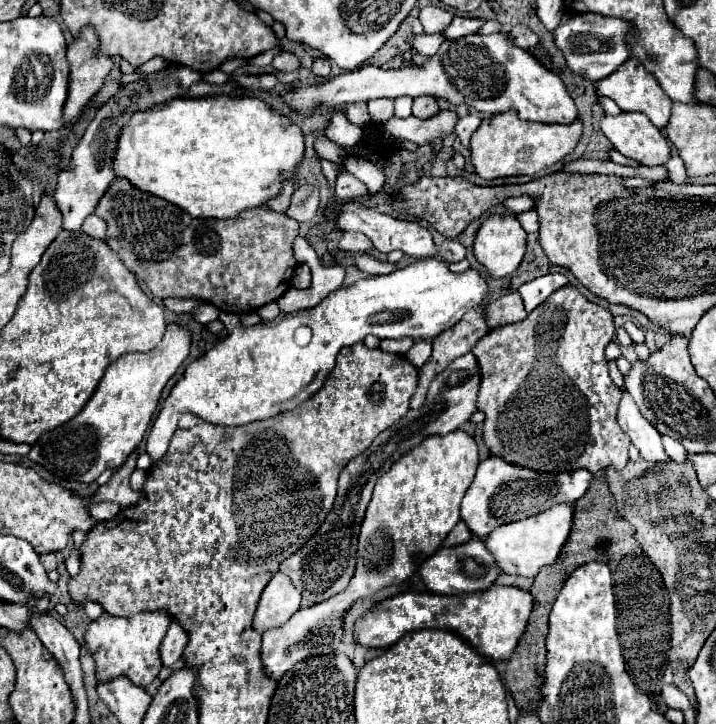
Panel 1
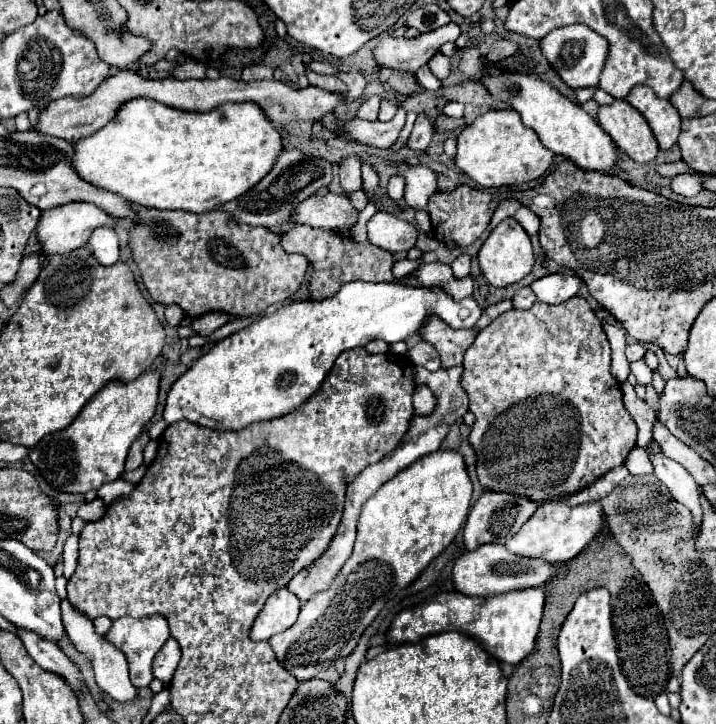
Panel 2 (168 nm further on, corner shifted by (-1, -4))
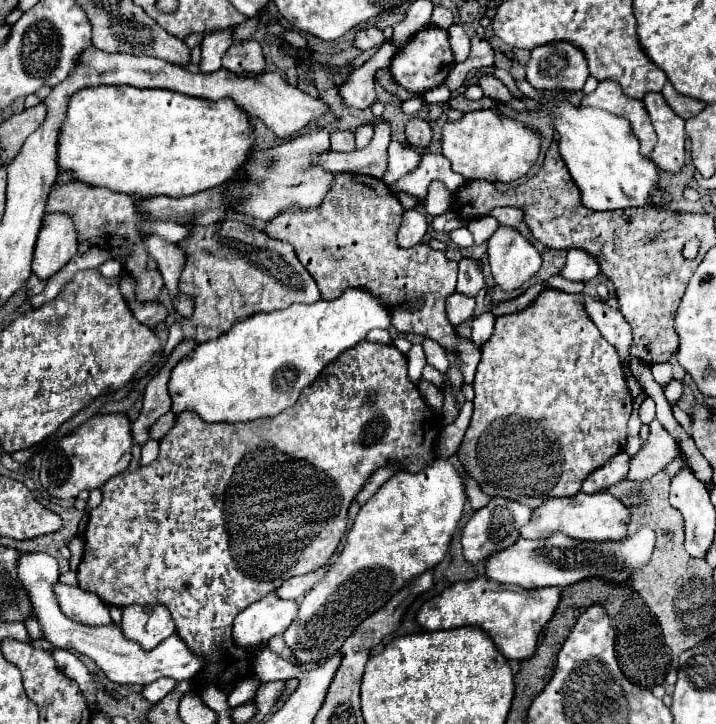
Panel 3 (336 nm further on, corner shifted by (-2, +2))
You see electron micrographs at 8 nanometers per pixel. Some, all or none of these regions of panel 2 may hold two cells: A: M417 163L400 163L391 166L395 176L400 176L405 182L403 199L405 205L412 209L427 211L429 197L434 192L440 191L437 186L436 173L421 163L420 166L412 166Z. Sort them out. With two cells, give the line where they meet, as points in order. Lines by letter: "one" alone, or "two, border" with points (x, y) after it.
A: one

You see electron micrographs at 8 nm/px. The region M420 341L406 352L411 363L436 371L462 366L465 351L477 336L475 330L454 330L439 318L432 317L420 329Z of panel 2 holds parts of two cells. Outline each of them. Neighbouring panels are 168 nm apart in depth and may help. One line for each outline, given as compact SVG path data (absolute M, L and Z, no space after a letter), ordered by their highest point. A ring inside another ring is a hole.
M436 317L428 320L419 334L423 341L429 342L437 350L441 369L462 366L465 351L477 336L475 330L454 330Z
M420 341L406 352L406 356L409 357L413 365L422 366L426 370L436 371L441 369L439 354L429 342Z

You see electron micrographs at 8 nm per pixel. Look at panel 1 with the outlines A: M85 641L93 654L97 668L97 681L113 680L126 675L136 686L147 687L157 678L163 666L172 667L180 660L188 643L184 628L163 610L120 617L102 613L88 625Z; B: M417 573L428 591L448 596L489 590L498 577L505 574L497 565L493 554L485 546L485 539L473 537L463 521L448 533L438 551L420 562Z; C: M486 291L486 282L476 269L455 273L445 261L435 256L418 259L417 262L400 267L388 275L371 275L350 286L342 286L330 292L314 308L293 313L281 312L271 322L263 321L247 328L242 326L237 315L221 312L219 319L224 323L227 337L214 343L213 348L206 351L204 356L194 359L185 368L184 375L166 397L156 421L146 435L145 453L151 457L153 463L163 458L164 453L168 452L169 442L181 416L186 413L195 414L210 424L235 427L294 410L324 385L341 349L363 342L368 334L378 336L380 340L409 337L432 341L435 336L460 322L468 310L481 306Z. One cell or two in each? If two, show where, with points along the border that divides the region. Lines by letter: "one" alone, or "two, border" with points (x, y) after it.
A: two, border (172, 620), (159, 644), (159, 660), (162, 666)
B: two, border (472, 537), (464, 543), (441, 547)
C: one

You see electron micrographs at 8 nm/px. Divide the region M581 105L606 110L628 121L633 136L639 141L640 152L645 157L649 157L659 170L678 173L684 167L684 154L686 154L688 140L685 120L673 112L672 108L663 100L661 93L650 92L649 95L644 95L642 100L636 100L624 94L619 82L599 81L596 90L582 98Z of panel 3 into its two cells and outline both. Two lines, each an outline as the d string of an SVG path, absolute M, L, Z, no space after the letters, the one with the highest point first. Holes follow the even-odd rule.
M599 81L596 90L582 98L581 105L606 110L628 121L633 136L639 141L640 152L645 157L649 157L656 147L657 135L644 102L626 96L619 82Z
M650 92L644 95L642 102L657 135L656 147L650 153L650 160L663 172L680 172L684 167L688 140L685 120L673 112L661 93Z

